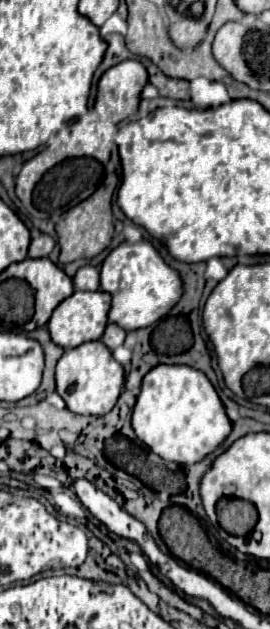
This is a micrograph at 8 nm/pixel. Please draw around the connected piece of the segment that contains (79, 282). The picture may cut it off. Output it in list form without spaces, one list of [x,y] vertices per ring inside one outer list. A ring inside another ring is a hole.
[[[83,266],[75,274],[73,284],[77,290],[99,290],[99,270],[93,266]]]

